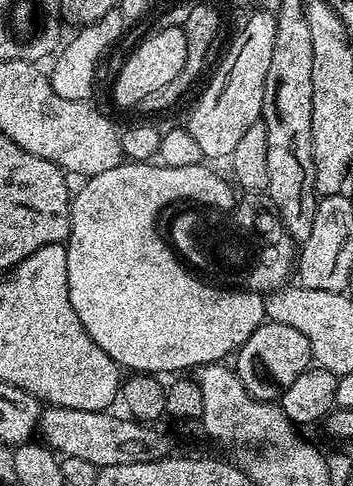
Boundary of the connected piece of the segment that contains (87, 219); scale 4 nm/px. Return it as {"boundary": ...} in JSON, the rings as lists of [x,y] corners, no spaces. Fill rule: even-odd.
{"boundary":[[[123,162],[115,169],[89,177],[83,183],[86,185],[79,192],[77,189],[70,201],[70,234],[65,241],[65,246],[68,254],[68,298],[72,298],[72,310],[76,310],[76,314],[80,318],[84,330],[88,330],[92,342],[96,342],[96,346],[100,346],[100,350],[104,350],[104,354],[108,354],[108,358],[115,360],[123,369],[130,368],[126,370],[131,373],[178,372],[174,374],[182,374],[185,373],[182,372],[185,368],[197,370],[203,364],[217,364],[225,361],[231,354],[237,353],[242,344],[248,342],[252,330],[259,328],[267,319],[265,302],[259,293],[243,290],[240,295],[234,296],[234,292],[206,292],[206,288],[202,288],[202,284],[194,284],[194,280],[190,280],[190,276],[186,276],[186,272],[182,272],[182,268],[178,268],[178,264],[174,264],[174,260],[170,260],[170,252],[166,252],[164,244],[158,244],[158,236],[154,236],[154,232],[150,232],[150,216],[154,216],[154,208],[158,208],[158,204],[163,204],[165,200],[170,200],[170,196],[198,196],[198,200],[224,202],[228,206],[235,203],[236,192],[231,181],[225,175],[223,175],[224,177],[217,176],[212,169],[206,167],[205,163],[169,168],[157,162]]]}

